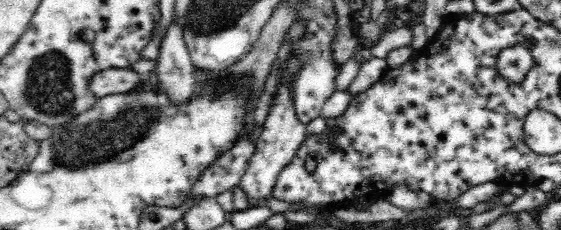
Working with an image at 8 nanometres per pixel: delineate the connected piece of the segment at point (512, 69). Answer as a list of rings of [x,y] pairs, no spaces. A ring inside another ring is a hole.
[[[522,44],[503,49],[497,57],[498,73],[510,82],[520,83],[533,65],[529,50]]]

